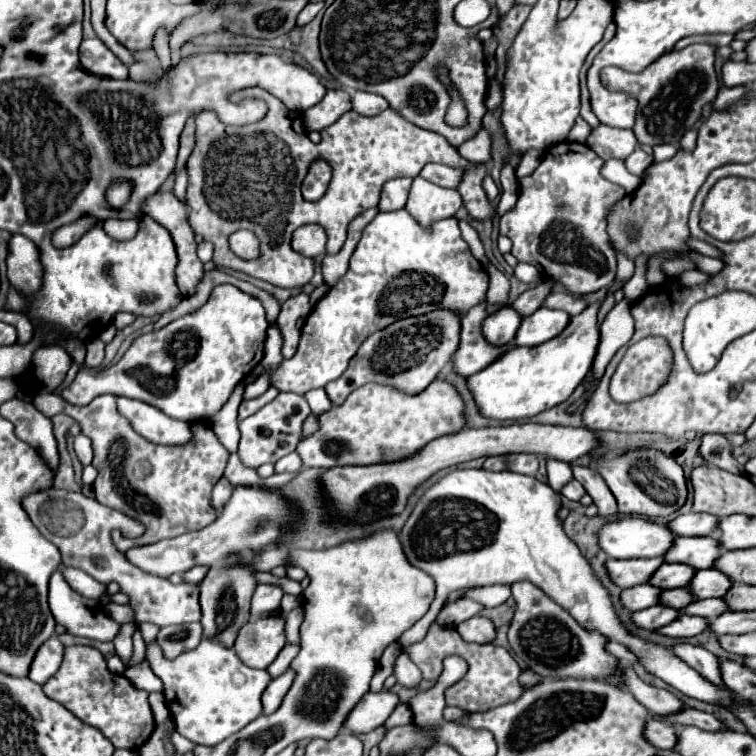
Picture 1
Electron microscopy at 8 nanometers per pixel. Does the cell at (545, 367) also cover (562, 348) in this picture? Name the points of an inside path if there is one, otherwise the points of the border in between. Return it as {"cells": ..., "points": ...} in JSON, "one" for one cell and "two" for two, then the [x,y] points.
{"cells":"one","points":[[554,358]]}

